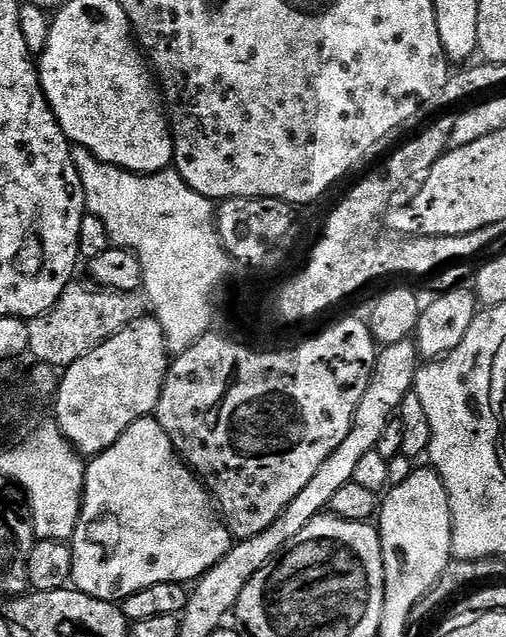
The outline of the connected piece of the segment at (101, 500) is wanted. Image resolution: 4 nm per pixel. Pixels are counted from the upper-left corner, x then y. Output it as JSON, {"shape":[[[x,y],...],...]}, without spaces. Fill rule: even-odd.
{"shape":[[[143,416],[138,422],[134,422],[118,438],[118,442],[110,445],[105,452],[91,457],[84,469],[84,495],[80,501],[80,517],[76,523],[76,529],[70,541],[72,550],[72,579],[76,591],[94,598],[95,600],[107,600],[109,602],[122,602],[130,598],[130,594],[138,594],[138,590],[146,590],[146,586],[158,586],[159,584],[182,584],[195,582],[201,576],[205,576],[222,557],[232,549],[234,538],[229,532],[223,519],[218,515],[210,493],[198,479],[195,472],[181,460],[176,447],[170,442],[166,430],[152,416]]]}

